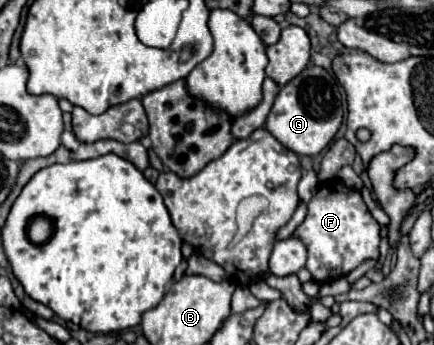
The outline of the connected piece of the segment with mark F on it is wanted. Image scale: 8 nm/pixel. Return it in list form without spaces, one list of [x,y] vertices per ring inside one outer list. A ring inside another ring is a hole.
[[[338,178],[320,184],[318,192],[308,202],[304,222],[290,234],[290,238],[298,238],[306,246],[306,268],[320,284],[350,274],[364,260],[378,260],[382,240],[380,224],[372,218],[360,190],[344,186]]]

